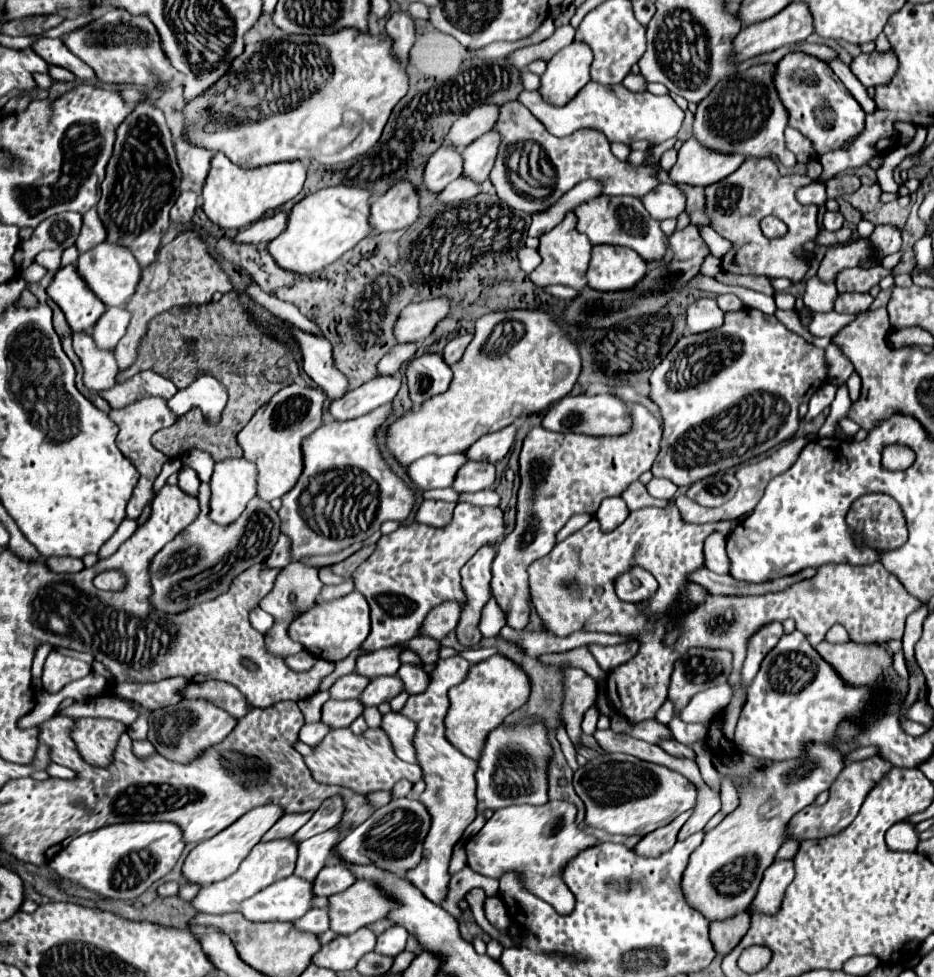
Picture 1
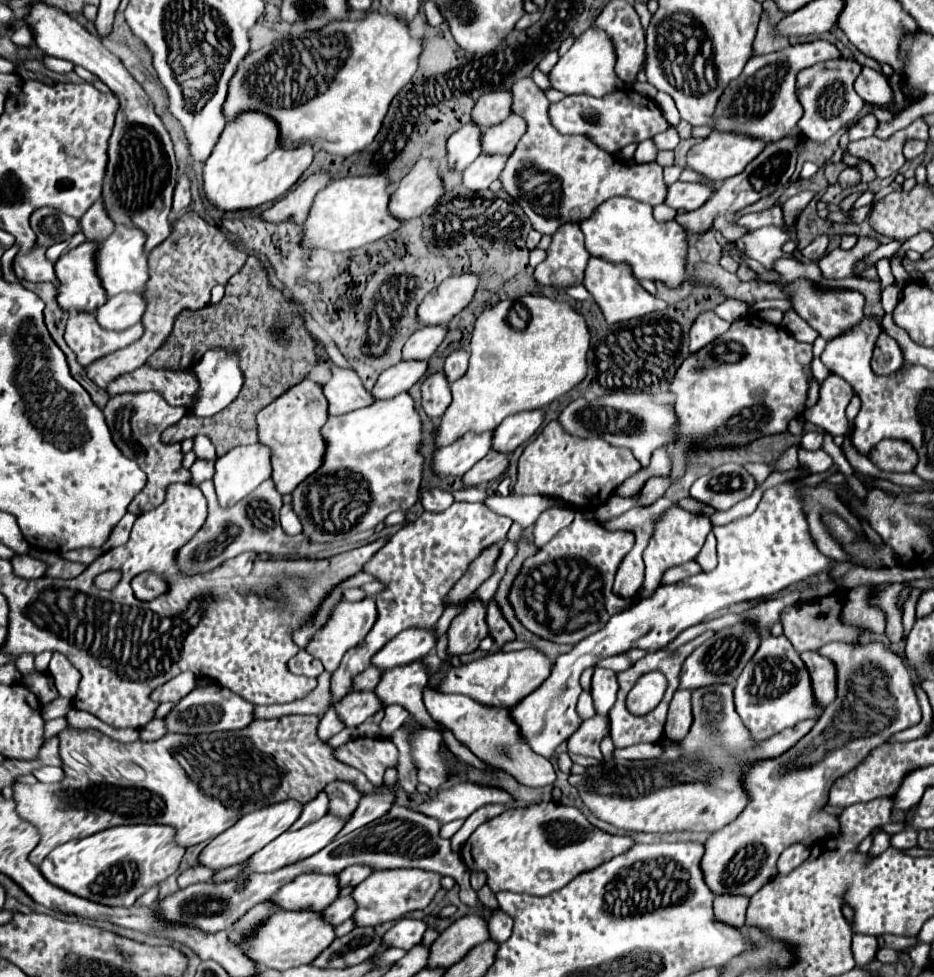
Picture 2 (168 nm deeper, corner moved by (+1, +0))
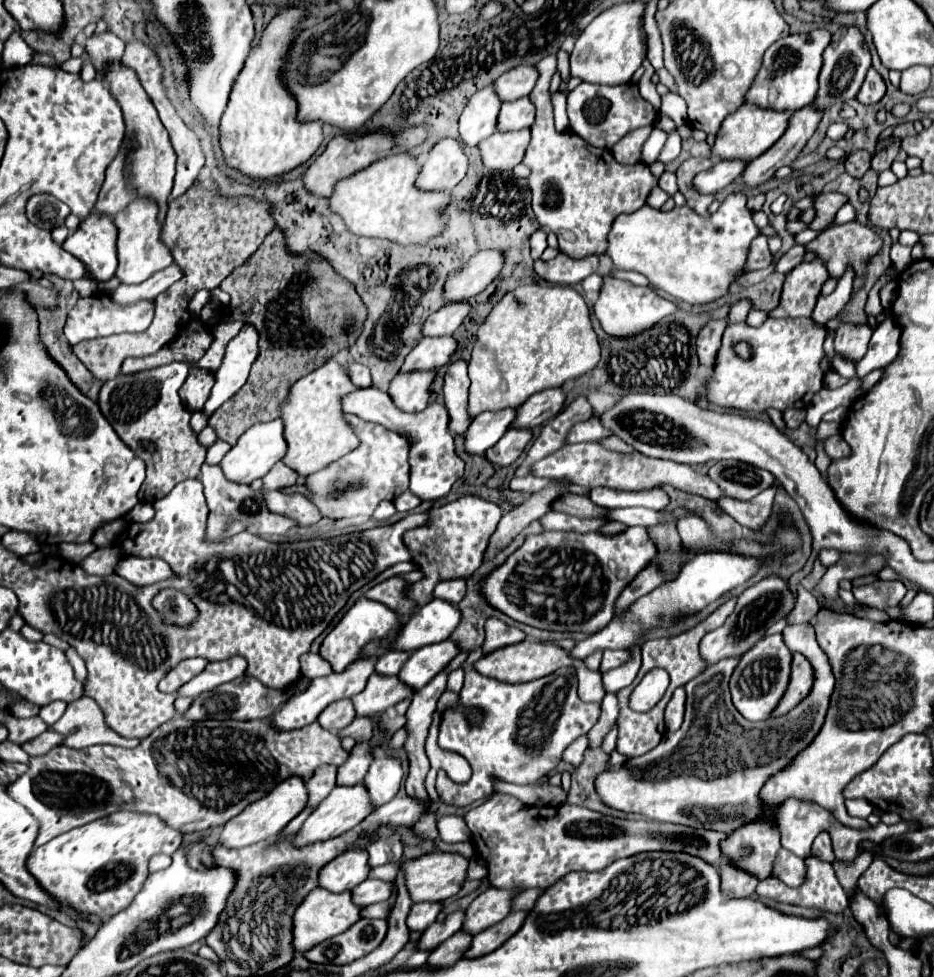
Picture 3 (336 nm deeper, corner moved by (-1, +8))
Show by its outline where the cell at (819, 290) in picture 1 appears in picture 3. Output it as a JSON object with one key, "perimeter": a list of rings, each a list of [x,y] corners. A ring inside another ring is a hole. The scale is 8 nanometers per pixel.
{"perimeter":[[[730,194],[708,220],[688,206],[664,212],[644,204],[640,210],[620,214],[612,222],[606,256],[612,258],[618,270],[644,274],[652,288],[688,304],[708,304],[724,296],[736,274],[744,270],[750,244],[756,236],[760,236],[760,228],[752,222],[744,194]]]}

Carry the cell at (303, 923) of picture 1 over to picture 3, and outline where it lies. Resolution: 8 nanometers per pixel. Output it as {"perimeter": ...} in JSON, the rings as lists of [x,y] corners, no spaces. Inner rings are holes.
{"perimeter":[[[364,880],[352,888],[352,902],[356,902],[358,906],[384,902],[384,900],[388,900],[390,892],[392,892],[392,882]]]}

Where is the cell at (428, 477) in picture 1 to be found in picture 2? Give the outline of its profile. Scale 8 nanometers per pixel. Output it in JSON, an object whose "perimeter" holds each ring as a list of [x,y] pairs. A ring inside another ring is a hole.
{"perimeter":[[[486,430],[486,434],[464,434],[458,442],[440,448],[434,454],[434,472],[438,476],[464,476],[490,452],[490,442],[490,430]]]}

